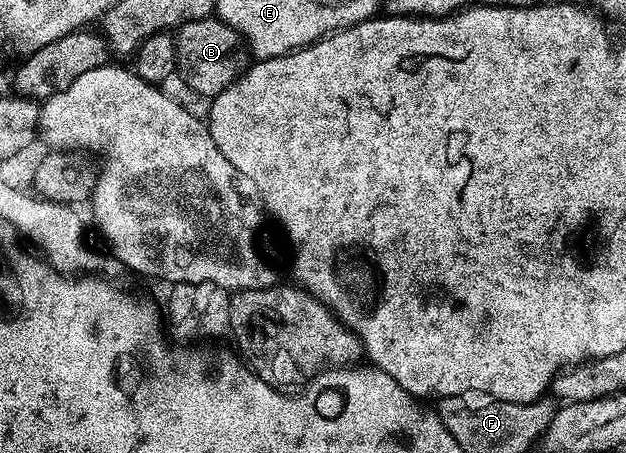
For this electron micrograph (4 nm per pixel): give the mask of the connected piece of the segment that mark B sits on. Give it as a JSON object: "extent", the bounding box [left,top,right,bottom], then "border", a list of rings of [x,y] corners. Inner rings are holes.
{"extent":[175,17,247,101],"border":[[[210,17],[182,23],[176,28],[175,38],[177,75],[195,94],[206,95],[206,100],[211,101],[219,93],[223,93],[223,89],[230,87],[246,66],[247,51],[241,34],[228,27],[222,19]]]}

